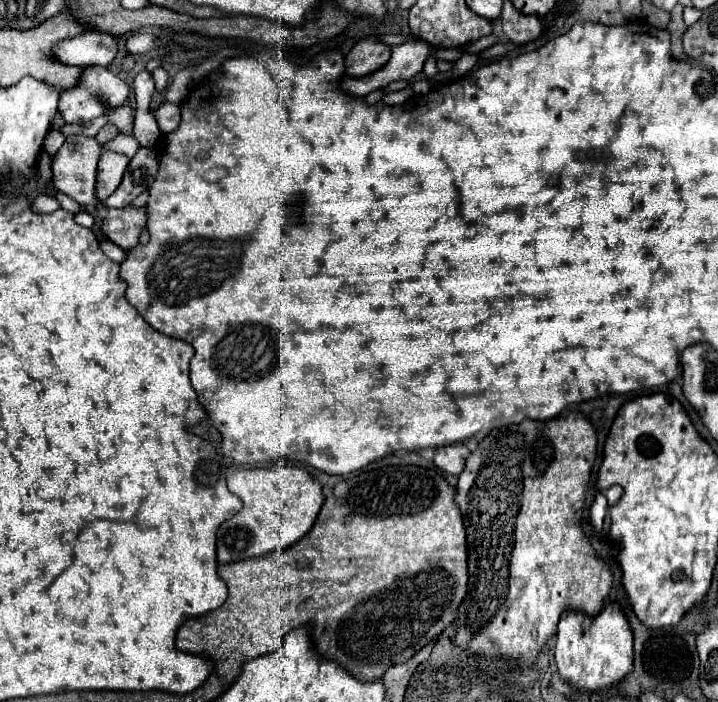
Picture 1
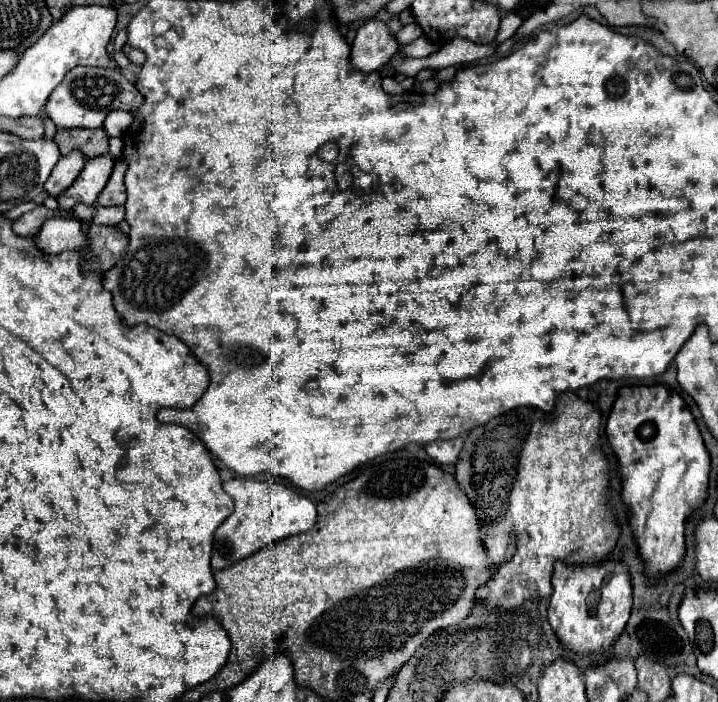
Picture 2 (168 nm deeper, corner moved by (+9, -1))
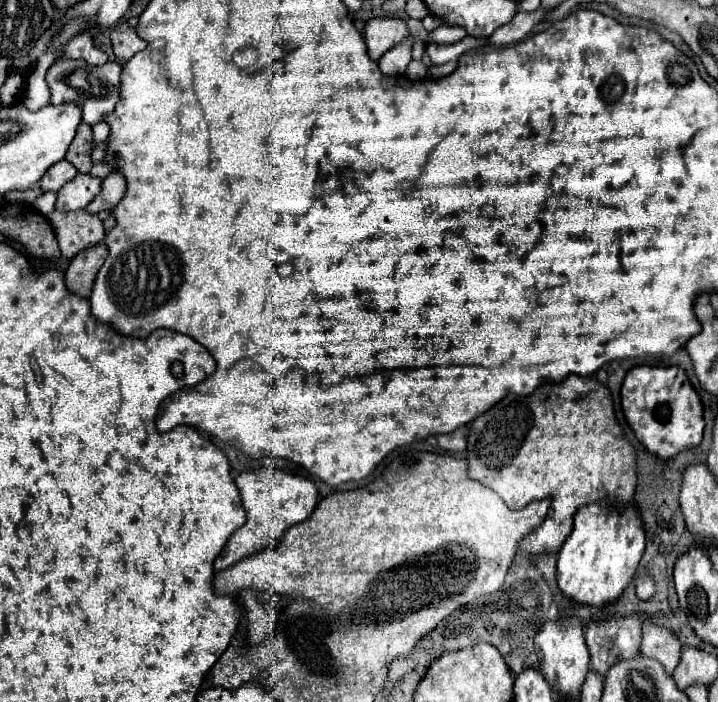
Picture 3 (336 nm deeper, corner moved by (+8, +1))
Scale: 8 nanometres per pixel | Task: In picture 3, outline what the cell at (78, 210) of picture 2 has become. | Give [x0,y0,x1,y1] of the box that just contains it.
[47,210,105,258]

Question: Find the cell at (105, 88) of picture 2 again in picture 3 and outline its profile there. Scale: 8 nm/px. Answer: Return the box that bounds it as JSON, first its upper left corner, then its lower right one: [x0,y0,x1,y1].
[47,60,121,124]

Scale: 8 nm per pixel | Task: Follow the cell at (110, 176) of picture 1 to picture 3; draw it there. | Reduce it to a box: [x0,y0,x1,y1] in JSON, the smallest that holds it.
[57,174,103,212]

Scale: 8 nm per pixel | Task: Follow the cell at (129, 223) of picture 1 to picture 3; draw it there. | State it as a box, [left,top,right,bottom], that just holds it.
[65,242,107,296]

